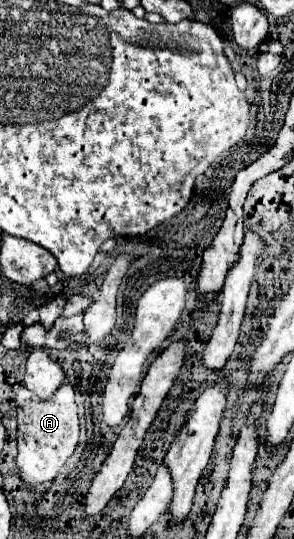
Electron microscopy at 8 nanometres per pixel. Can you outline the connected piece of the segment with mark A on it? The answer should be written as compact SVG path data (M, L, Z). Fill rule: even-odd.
M61 384L61 388L53 394L49 400L41 400L33 392L29 392L25 386L17 392L17 466L19 466L19 478L33 486L49 482L57 476L59 468L65 464L65 460L75 452L75 446L79 442L79 418L77 418L77 404L73 400L73 386Z

